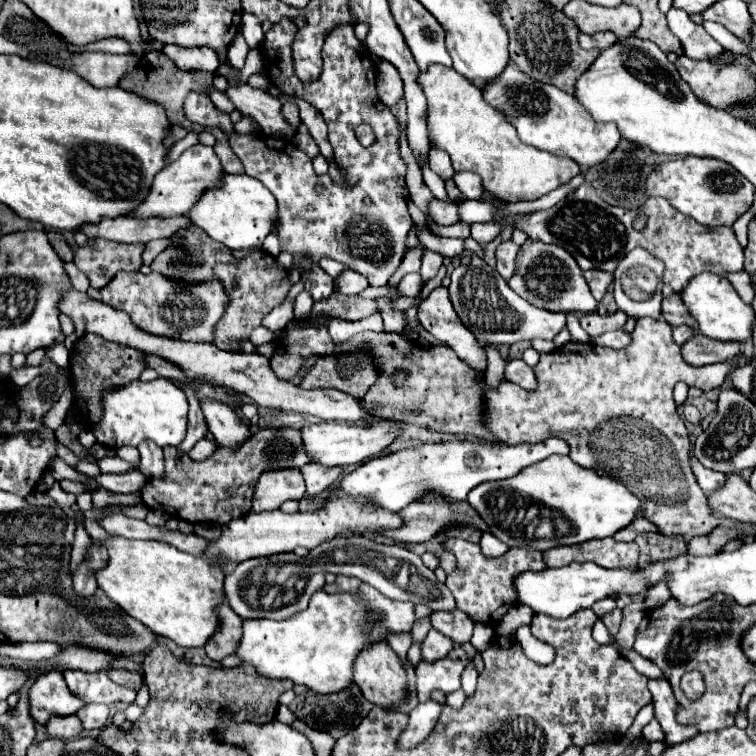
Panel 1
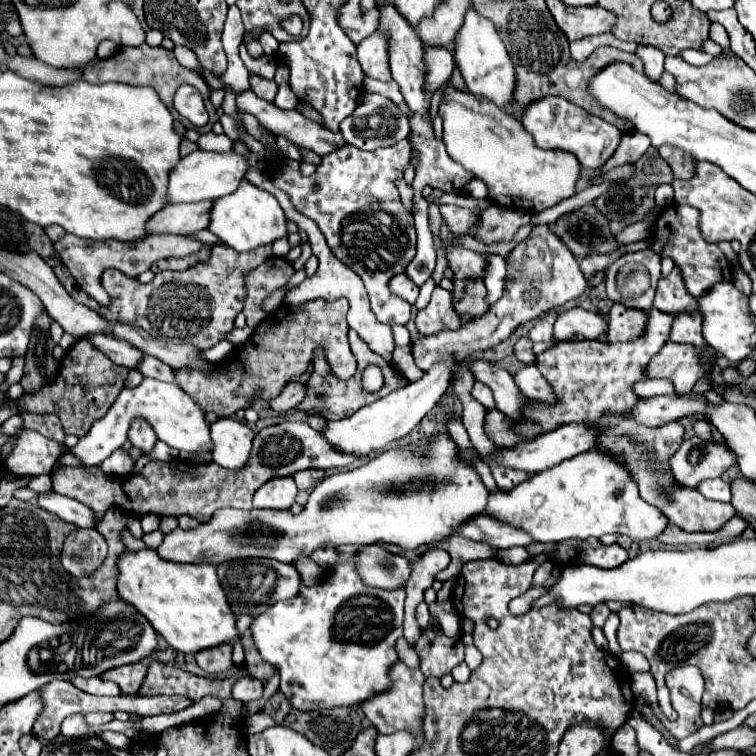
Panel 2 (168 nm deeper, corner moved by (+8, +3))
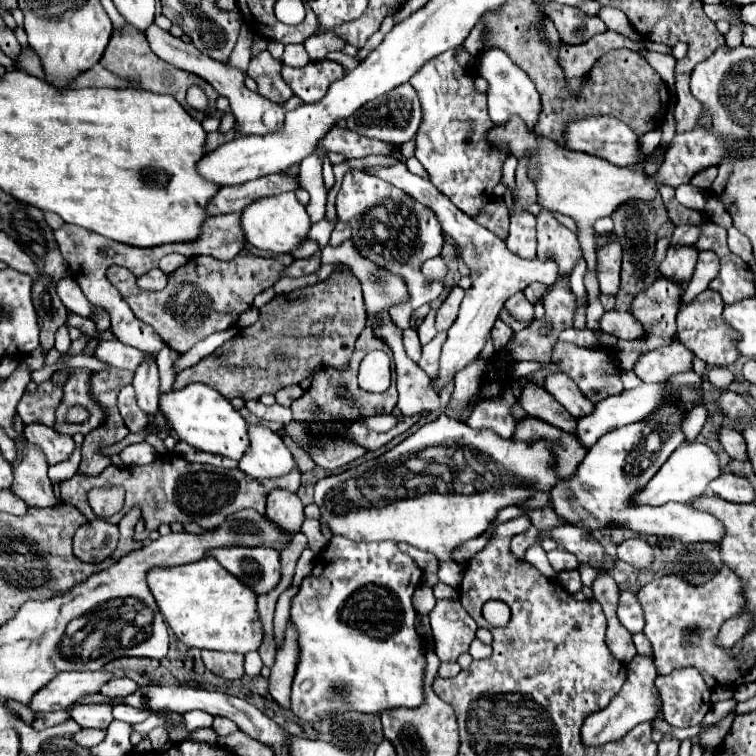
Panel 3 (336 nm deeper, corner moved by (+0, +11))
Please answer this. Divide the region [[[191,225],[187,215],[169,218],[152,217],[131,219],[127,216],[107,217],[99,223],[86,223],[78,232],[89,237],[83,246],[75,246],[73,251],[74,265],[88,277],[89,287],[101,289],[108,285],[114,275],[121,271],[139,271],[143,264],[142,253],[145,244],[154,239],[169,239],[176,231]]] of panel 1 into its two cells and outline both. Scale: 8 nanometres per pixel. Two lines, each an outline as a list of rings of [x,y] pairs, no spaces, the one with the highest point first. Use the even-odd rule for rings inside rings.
[[[187,215],[169,218],[131,219],[127,216],[107,217],[99,223],[86,223],[78,232],[89,238],[103,238],[123,244],[147,244],[154,239],[169,239],[176,231],[191,225]]]
[[[89,238],[83,246],[75,246],[73,251],[74,265],[88,277],[89,287],[101,289],[108,285],[114,275],[121,271],[139,271],[143,264],[144,244],[123,244],[103,238]]]

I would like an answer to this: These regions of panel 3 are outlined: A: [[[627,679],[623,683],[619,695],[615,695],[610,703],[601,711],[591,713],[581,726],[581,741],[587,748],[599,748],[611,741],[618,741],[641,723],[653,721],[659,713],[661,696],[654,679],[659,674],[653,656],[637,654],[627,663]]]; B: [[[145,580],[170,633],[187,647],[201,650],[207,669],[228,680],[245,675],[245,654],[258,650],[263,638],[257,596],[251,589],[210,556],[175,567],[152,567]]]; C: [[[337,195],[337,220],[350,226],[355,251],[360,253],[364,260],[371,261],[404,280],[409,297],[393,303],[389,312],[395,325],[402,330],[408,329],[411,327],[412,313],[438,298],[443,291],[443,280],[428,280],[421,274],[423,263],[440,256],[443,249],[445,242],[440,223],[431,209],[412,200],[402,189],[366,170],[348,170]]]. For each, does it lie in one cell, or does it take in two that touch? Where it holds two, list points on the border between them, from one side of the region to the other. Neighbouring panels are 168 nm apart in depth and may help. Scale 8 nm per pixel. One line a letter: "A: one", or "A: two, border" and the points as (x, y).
A: one
B: two, border (201, 650), (235, 651), (244, 654)
C: one

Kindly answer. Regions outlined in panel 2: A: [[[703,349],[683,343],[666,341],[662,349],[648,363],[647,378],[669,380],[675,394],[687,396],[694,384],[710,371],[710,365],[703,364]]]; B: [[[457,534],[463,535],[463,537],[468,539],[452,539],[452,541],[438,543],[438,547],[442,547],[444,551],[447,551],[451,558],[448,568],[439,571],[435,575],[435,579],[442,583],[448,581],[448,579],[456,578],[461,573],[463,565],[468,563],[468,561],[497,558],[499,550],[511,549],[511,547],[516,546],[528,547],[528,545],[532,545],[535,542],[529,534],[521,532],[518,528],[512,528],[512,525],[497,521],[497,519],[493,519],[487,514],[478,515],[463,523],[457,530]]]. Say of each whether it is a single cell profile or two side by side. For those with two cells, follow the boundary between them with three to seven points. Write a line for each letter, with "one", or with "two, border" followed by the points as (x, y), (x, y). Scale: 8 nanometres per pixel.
A: one
B: two, border (468, 539), (472, 538), (477, 541), (483, 541), (499, 549)

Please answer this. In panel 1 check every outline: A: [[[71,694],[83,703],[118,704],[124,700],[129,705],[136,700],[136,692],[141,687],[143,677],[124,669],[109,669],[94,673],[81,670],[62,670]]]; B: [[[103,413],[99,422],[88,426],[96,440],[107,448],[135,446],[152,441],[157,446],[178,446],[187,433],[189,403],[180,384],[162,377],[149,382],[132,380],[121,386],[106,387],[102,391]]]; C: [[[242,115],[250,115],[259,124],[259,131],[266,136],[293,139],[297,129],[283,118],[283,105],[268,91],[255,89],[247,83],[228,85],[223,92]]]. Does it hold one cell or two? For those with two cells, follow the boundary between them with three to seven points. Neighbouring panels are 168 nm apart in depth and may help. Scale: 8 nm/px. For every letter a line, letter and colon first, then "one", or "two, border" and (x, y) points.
A: two, border (107, 671), (107, 675), (114, 682), (137, 690)
B: one
C: one

